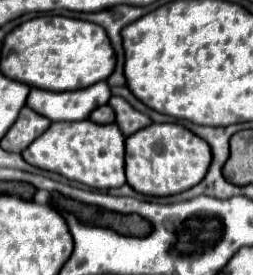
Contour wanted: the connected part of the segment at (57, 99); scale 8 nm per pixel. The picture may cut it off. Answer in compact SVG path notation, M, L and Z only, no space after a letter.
M99 81L87 89L53 93L45 89L31 89L27 97L27 107L35 113L47 117L49 121L83 121L89 113L105 105L111 97L107 81Z

